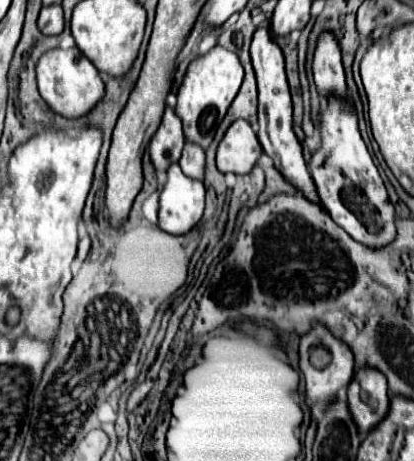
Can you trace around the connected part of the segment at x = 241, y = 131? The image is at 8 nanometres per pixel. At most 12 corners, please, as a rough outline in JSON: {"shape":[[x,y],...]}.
{"shape":[[248,121],[228,127],[218,145],[222,173],[248,173],[262,155]]}

